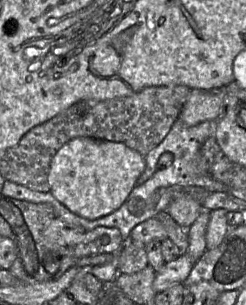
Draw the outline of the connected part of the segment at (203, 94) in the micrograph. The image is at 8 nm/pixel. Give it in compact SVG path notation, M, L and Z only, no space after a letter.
M191 89L179 119L187 126L217 121L224 114L223 90Z

